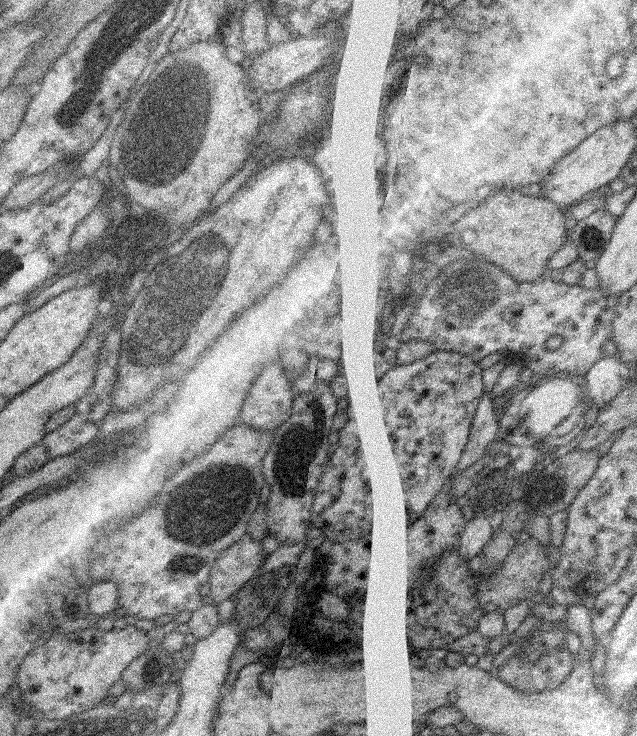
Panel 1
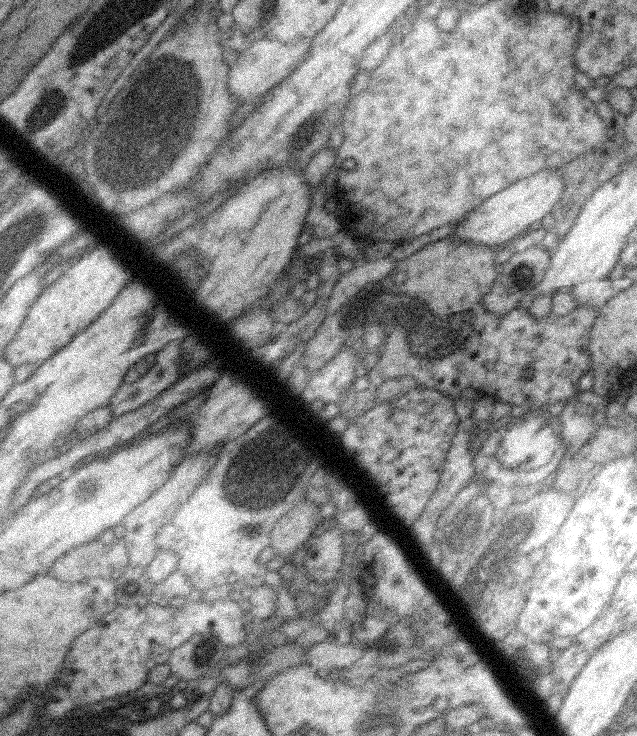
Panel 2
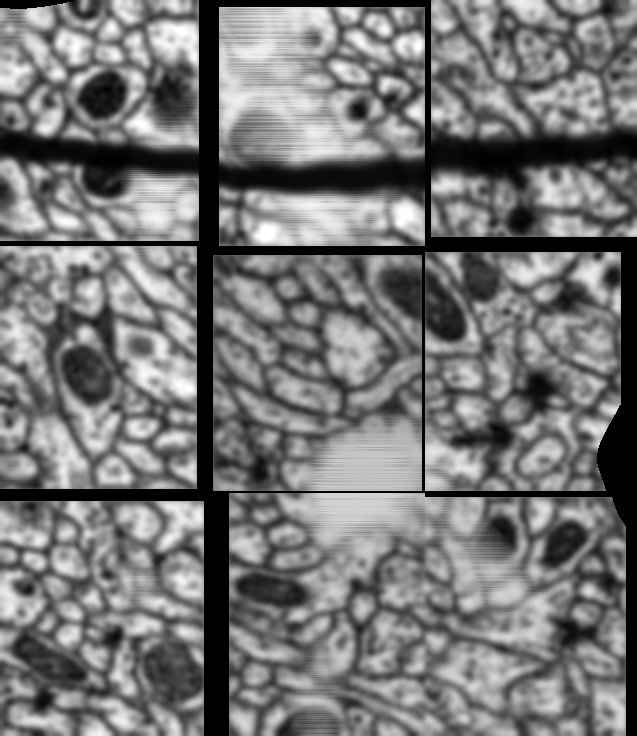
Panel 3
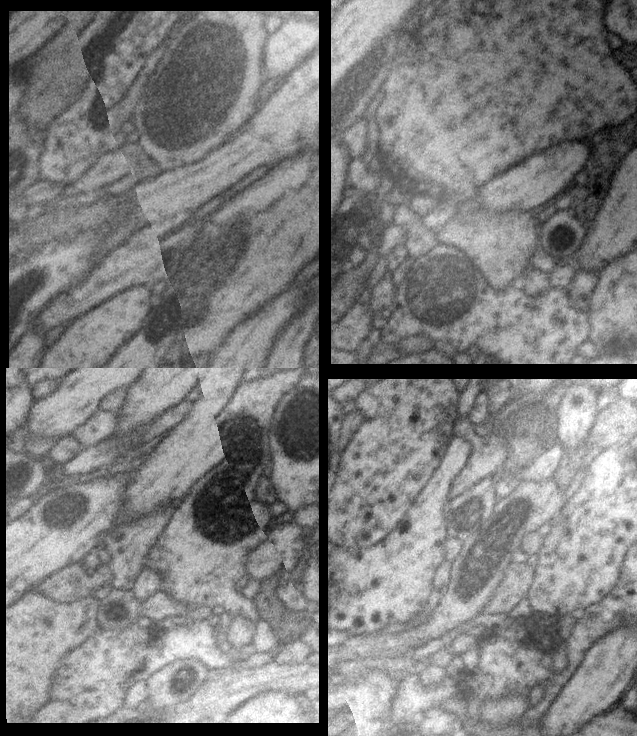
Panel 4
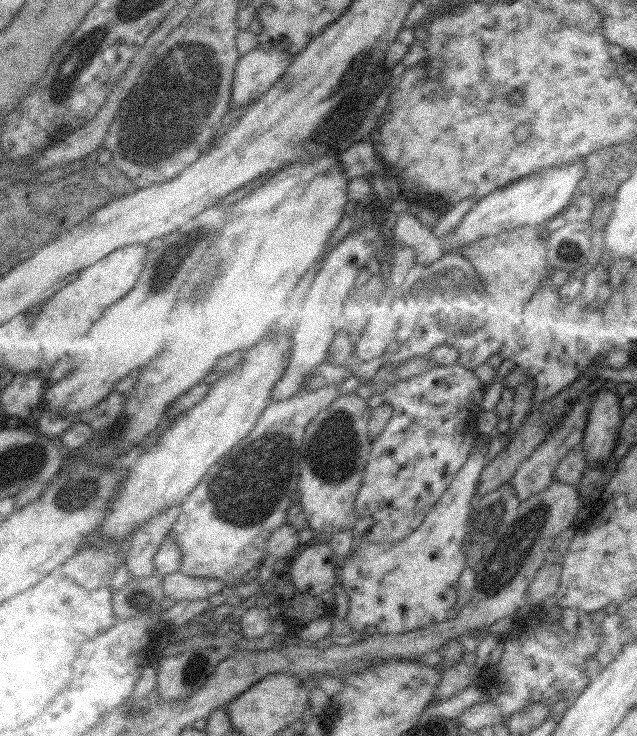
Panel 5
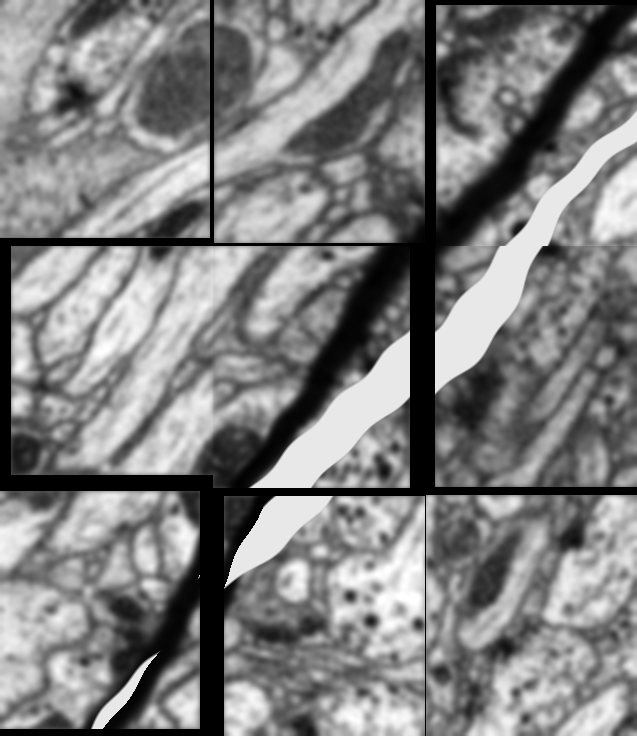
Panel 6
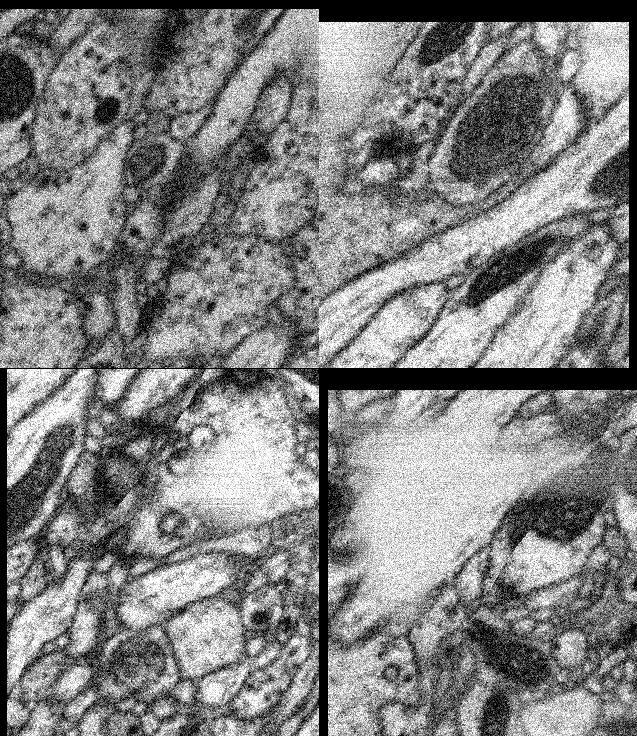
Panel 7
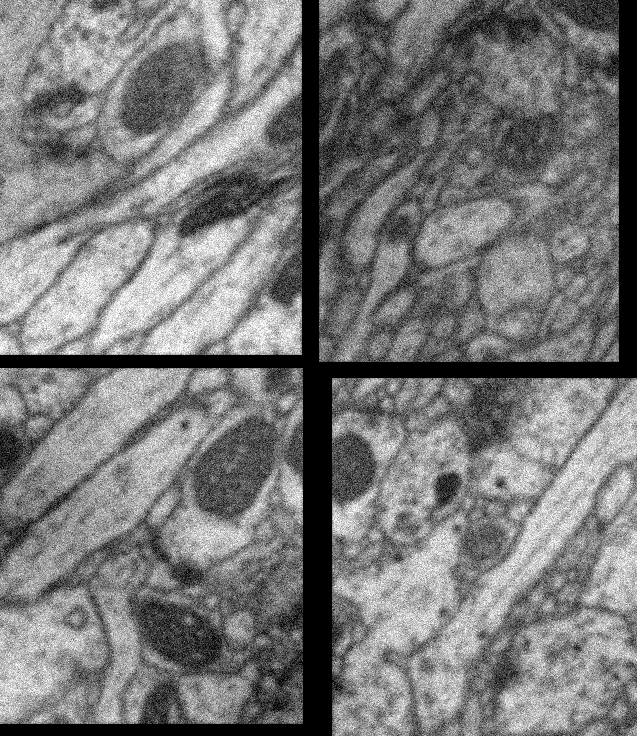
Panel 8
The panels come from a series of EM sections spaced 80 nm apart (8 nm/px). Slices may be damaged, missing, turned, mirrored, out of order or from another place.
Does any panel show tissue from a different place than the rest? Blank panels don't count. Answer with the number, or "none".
3

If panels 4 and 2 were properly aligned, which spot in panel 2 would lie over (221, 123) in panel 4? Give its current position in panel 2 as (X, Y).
(174, 159)

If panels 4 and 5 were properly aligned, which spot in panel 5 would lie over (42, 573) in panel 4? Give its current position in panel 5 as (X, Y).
(55, 556)

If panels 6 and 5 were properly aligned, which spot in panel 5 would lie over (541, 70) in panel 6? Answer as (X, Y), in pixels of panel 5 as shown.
(516, 42)

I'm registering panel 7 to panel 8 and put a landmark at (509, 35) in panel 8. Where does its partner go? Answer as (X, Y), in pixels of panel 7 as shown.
(240, 392)

